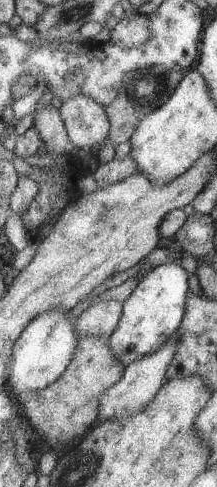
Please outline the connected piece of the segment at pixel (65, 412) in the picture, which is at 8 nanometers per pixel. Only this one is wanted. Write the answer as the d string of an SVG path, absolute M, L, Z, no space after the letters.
M84 337L79 340L75 350L73 361L66 368L54 384L47 386L44 390L26 391L17 398L17 403L21 414L28 414L30 424L46 440L50 446L72 446L81 440L99 422L101 410L101 396L111 386L122 380L125 373L125 366L114 354L113 348L109 343L110 337Z

